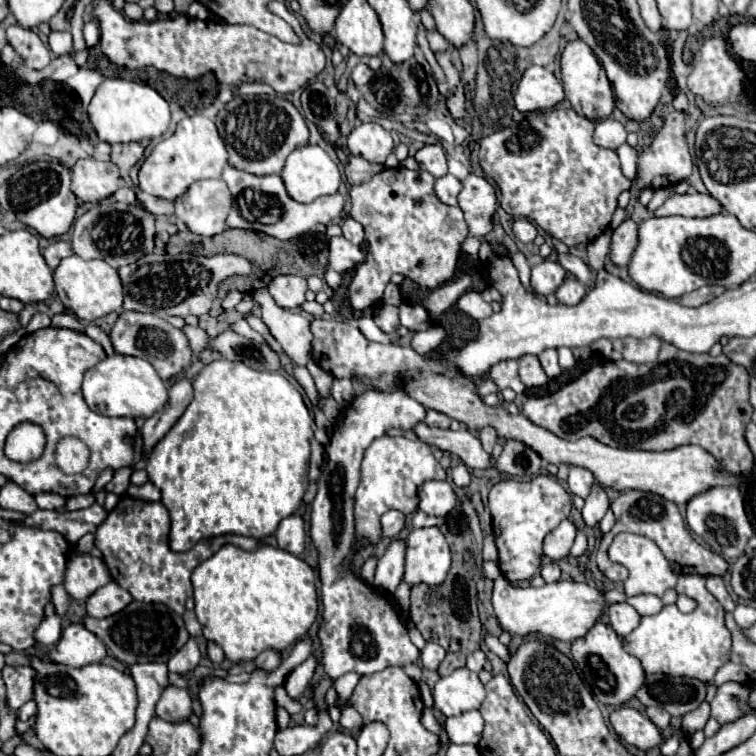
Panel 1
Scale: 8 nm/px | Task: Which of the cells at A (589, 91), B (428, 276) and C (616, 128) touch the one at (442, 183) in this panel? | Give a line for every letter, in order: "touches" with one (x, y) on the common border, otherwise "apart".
A: apart
B: touches (438, 197)
C: apart

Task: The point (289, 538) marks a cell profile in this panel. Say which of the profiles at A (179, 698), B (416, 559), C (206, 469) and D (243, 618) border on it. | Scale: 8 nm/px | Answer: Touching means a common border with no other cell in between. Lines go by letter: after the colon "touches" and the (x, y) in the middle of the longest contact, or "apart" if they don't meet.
A: apart
B: apart
C: touches (283, 519)
D: touches (288, 551)

